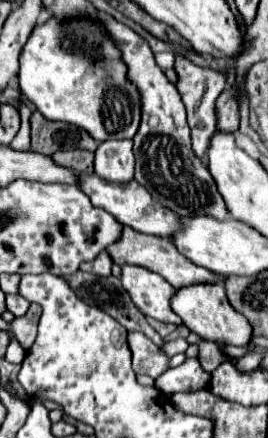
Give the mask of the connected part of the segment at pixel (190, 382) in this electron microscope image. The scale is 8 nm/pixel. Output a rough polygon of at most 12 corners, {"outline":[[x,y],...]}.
{"outline":[[186,358],[178,368],[156,378],[164,394],[206,388],[206,374],[198,358]]}

